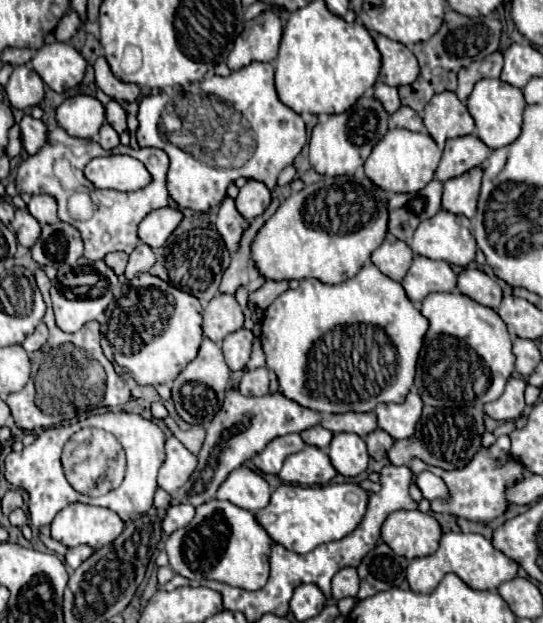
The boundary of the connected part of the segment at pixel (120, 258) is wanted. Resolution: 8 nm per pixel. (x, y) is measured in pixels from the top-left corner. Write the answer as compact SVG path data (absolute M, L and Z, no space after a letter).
M121 251L107 253L107 255L105 255L105 263L107 263L117 275L123 275L125 265L127 265L127 259L129 259L129 255L127 255L127 253L121 253Z

